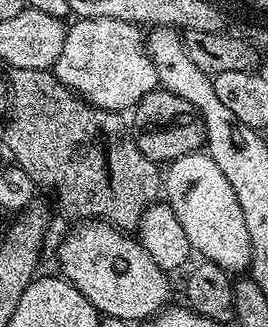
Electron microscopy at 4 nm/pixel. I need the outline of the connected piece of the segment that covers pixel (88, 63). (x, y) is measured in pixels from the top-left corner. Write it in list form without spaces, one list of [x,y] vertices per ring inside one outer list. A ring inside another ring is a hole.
[[[81,17],[73,22],[67,26],[68,38],[54,66],[57,79],[73,93],[99,109],[128,111],[157,88],[156,68],[145,38],[132,22],[113,17]]]

